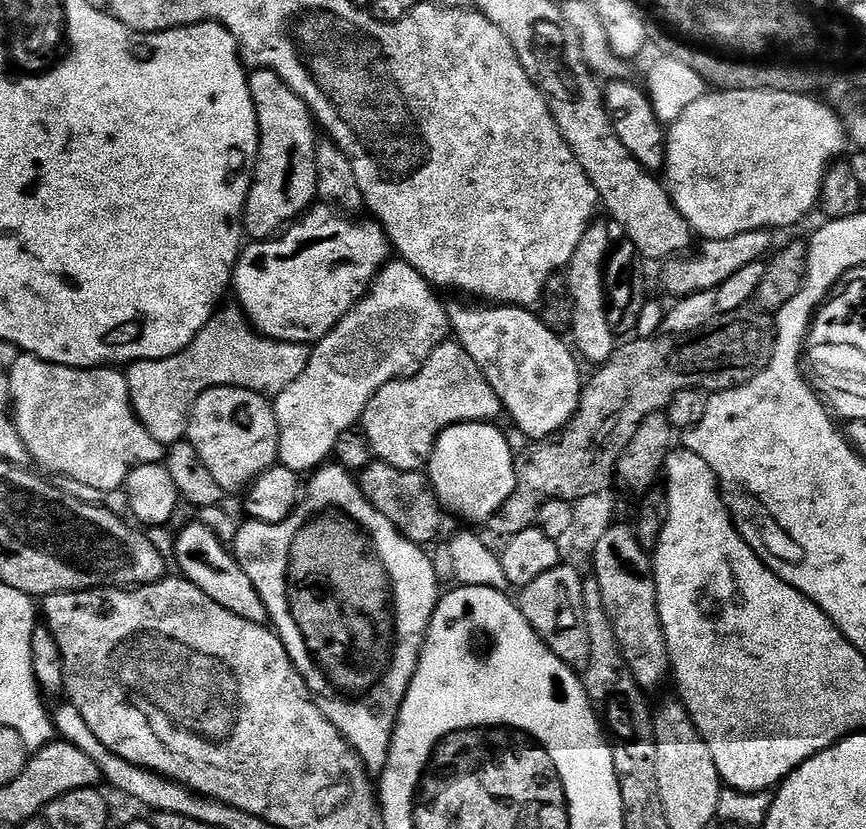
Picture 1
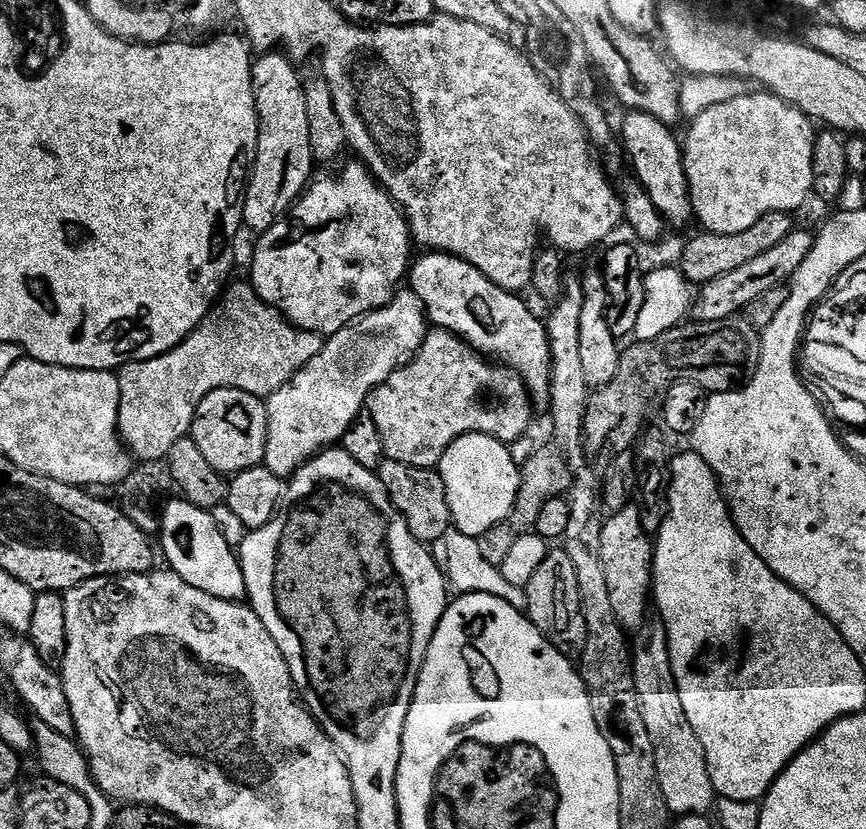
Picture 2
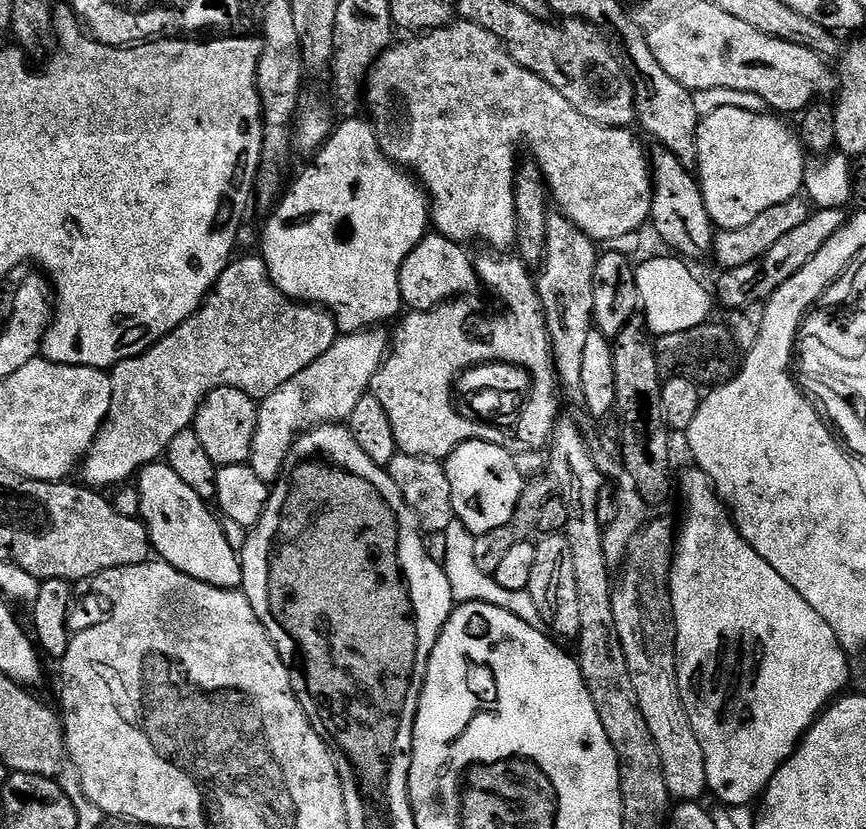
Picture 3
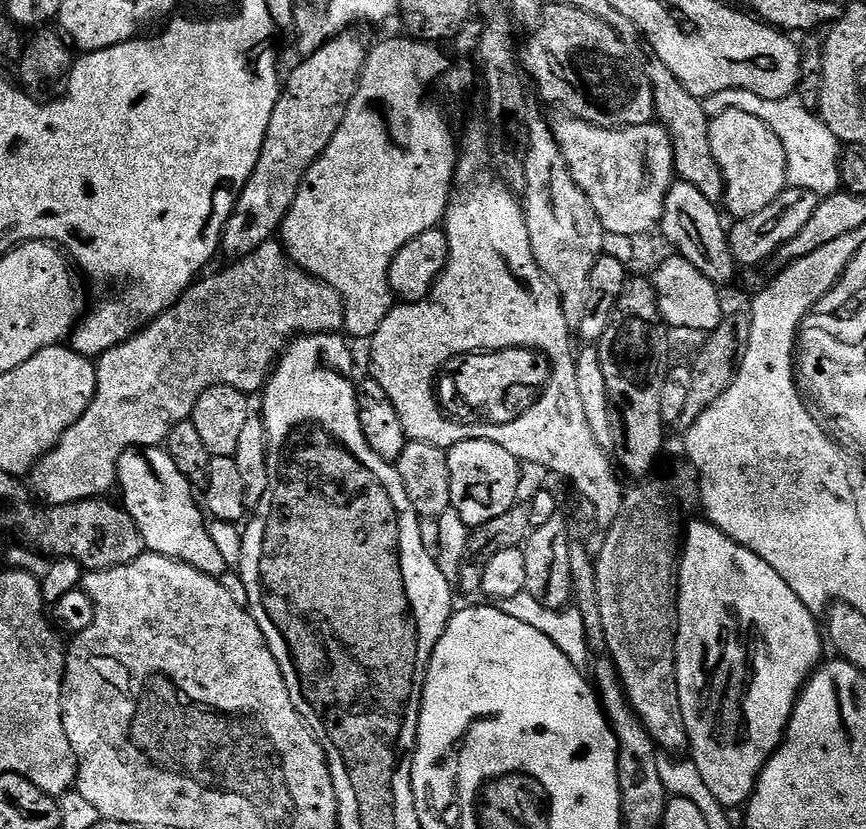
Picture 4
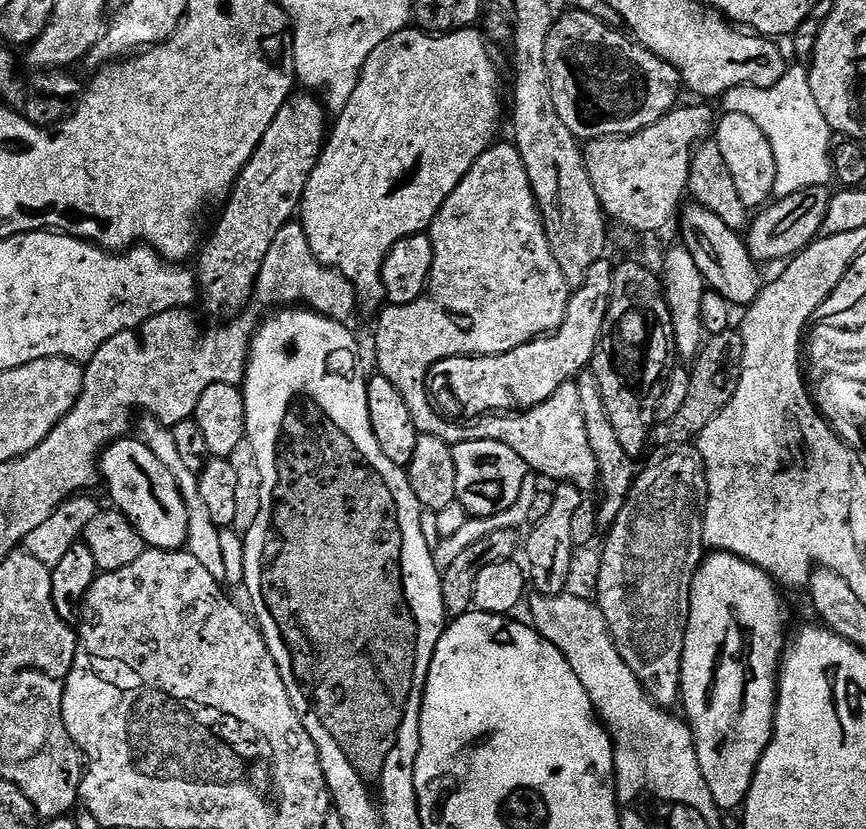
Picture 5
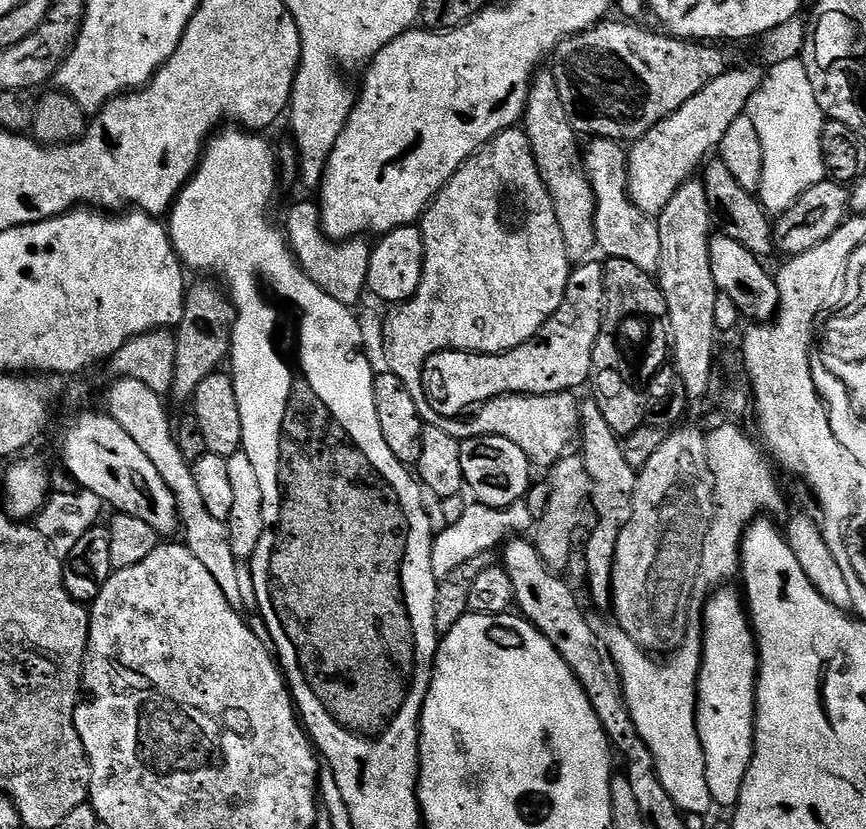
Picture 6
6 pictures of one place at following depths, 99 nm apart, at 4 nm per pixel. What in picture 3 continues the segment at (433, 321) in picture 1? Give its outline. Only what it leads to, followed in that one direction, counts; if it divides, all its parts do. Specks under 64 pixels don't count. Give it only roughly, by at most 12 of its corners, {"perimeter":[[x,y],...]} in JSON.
{"perimeter":[[341,335],[259,401],[250,465],[279,480],[297,436],[347,421],[390,351]]}

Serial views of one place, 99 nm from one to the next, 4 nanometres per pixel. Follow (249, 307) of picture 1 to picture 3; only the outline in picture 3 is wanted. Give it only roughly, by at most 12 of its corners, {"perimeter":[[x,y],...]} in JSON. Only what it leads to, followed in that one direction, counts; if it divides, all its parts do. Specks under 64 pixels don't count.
{"perimeter":[[337,123],[264,228],[274,286],[344,334],[401,315],[428,193]]}

